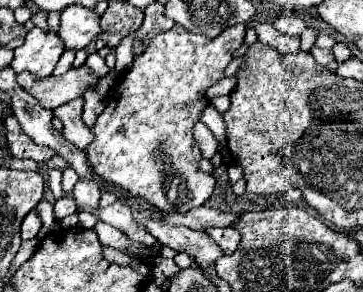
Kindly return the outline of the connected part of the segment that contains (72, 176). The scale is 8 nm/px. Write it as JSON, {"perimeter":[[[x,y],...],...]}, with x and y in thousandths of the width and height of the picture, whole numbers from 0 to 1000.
{"perimeter":[[[187,575],[171,589],[171,644],[182,661],[198,658],[204,634],[218,616],[215,596],[198,579]]]}

